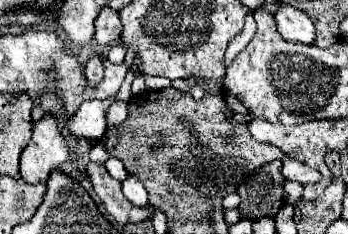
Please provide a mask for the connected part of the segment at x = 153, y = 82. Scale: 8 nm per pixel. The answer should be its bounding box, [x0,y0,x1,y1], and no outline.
[143,75,170,91]

